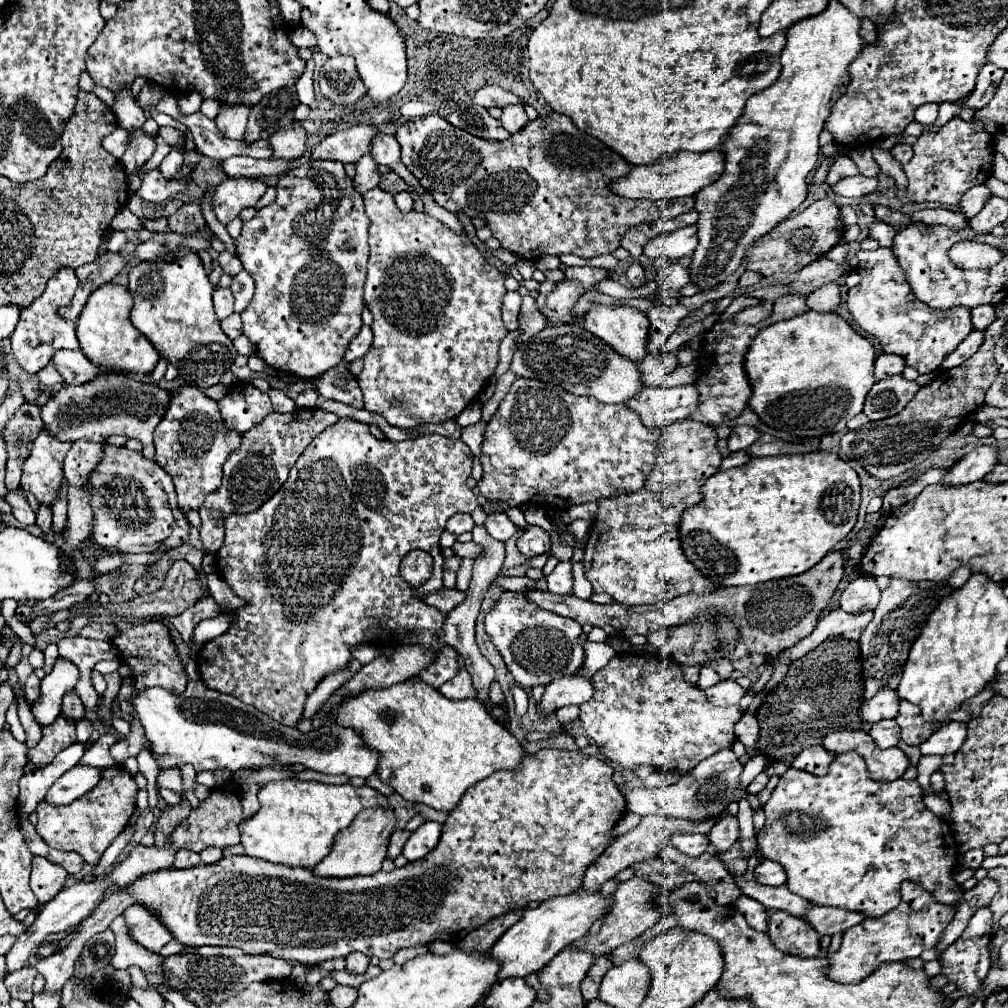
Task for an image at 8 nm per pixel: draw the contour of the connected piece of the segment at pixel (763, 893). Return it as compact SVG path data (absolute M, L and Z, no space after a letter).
M733 875L733 877L735 877L735 883L743 895L759 901L767 909L781 909L795 917L803 917L803 913L809 907L813 907L809 901L803 901L799 895L791 893L785 885L783 887L767 887L767 885L763 887L757 881L747 881L741 875Z

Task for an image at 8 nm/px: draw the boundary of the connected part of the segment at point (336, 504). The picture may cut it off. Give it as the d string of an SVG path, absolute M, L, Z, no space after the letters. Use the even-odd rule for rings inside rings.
M339 419L335 425L327 427L323 433L319 433L313 439L313 443L303 451L303 455L297 459L297 463L293 465L293 469L289 473L289 479L283 483L279 493L275 493L275 497L271 497L271 501L261 505L255 513L231 515L225 521L225 543L217 553L217 573L223 577L223 581L239 597L247 599L249 605L235 611L237 621L231 625L231 629L225 635L205 643L203 649L199 651L197 665L199 665L199 673L201 673L201 679L205 681L205 685L211 689L221 689L221 693L229 693L243 703L251 703L259 711L271 715L278 723L285 726L295 726L299 717L303 715L307 695L323 681L323 677L343 669L351 661L349 645L359 645L365 641L379 643L379 635L383 635L383 633L389 635L389 631L393 631L393 639L401 641L401 637L403 637L403 643L421 643L427 647L435 647L437 649L435 661L427 669L423 669L423 673L419 673L419 677L437 689L445 681L449 681L459 671L459 653L455 653L455 649L437 641L437 633L445 621L445 615L439 613L437 609L431 609L429 605L425 605L421 601L421 597L415 597L415 595L427 595L427 593L439 591L443 587L441 573L443 573L443 561L445 559L443 559L441 549L439 549L439 535L443 533L447 519L453 517L455 513L471 513L473 509L479 507L477 495L467 485L467 479L471 477L471 467L473 467L473 453L469 451L469 447L461 439L441 437L441 435L423 435L423 437L407 439L401 443L379 441L369 433L369 425L353 421L353 419ZM413 549L423 549L435 561L435 575L431 575L429 581L425 581L421 585L421 589L417 589L417 591L407 581L403 581L403 577L399 575L401 559Z

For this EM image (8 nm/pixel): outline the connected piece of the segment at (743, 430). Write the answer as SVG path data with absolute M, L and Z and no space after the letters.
M741 425L741 427L735 427L731 437L729 437L729 449L731 451L745 451L749 449L757 439L761 437L761 433L753 427L747 427L747 425Z

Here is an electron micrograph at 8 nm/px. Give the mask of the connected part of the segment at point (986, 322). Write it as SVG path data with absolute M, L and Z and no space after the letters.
M979 305L979 309L971 311L973 329L985 331L995 321L995 307L993 305Z

